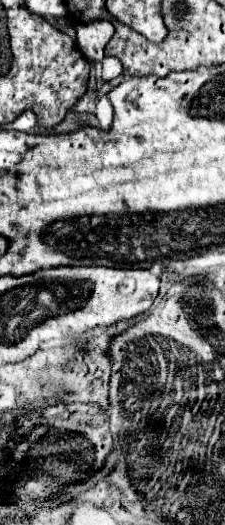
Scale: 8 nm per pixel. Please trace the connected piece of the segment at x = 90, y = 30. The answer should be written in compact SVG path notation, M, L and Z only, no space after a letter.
M94 20L76 26L78 48L90 62L102 62L104 48L112 38L112 34L114 34L114 26L106 20Z

